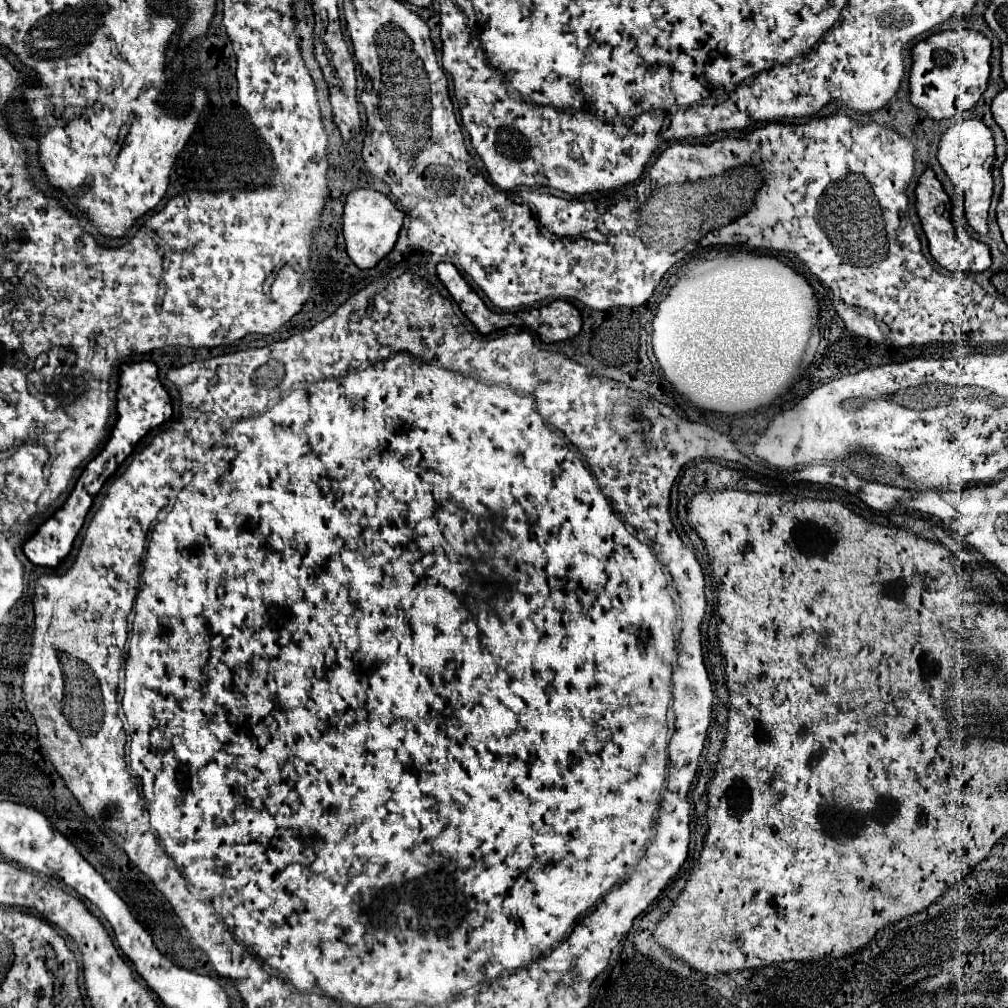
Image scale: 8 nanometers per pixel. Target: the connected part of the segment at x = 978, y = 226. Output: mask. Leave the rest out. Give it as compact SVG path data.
M965 119L965 121L949 127L945 131L945 135L941 137L937 159L939 159L941 167L945 169L947 177L955 185L959 185L959 189L963 191L969 225L977 233L985 235L987 233L987 211L989 211L989 203L991 203L991 195L993 195L991 165L995 161L995 143L993 143L993 135L991 135L989 127L979 119Z

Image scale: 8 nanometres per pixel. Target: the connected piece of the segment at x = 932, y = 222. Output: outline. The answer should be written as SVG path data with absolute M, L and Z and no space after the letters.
M927 169L921 179L919 185L915 189L917 195L917 215L921 219L923 231L927 235L929 241L929 251L933 255L933 259L945 267L947 271L987 271L991 267L991 251L985 243L979 243L977 239L971 237L959 237L955 231L955 225L951 221L951 201L947 197L947 193L943 191L943 185L937 181L935 173L931 169Z

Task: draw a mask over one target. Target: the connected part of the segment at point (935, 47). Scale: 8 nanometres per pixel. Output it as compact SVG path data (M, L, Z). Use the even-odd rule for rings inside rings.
M953 29L935 33L913 47L911 67L911 103L927 111L933 119L951 119L971 109L985 93L991 73L991 41L973 29Z

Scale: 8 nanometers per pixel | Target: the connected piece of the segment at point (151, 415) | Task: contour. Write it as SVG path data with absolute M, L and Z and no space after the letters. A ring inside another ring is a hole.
M139 361L139 363L125 363L121 365L119 373L119 391L117 391L117 423L111 431L111 437L103 451L87 463L85 471L77 479L69 499L65 505L39 527L39 531L23 545L27 559L41 567L57 567L73 549L73 541L85 523L85 515L93 503L93 497L99 493L103 483L117 471L117 467L133 453L135 445L155 427L163 425L173 417L173 405L169 391L163 387L159 379L159 367L153 361Z

